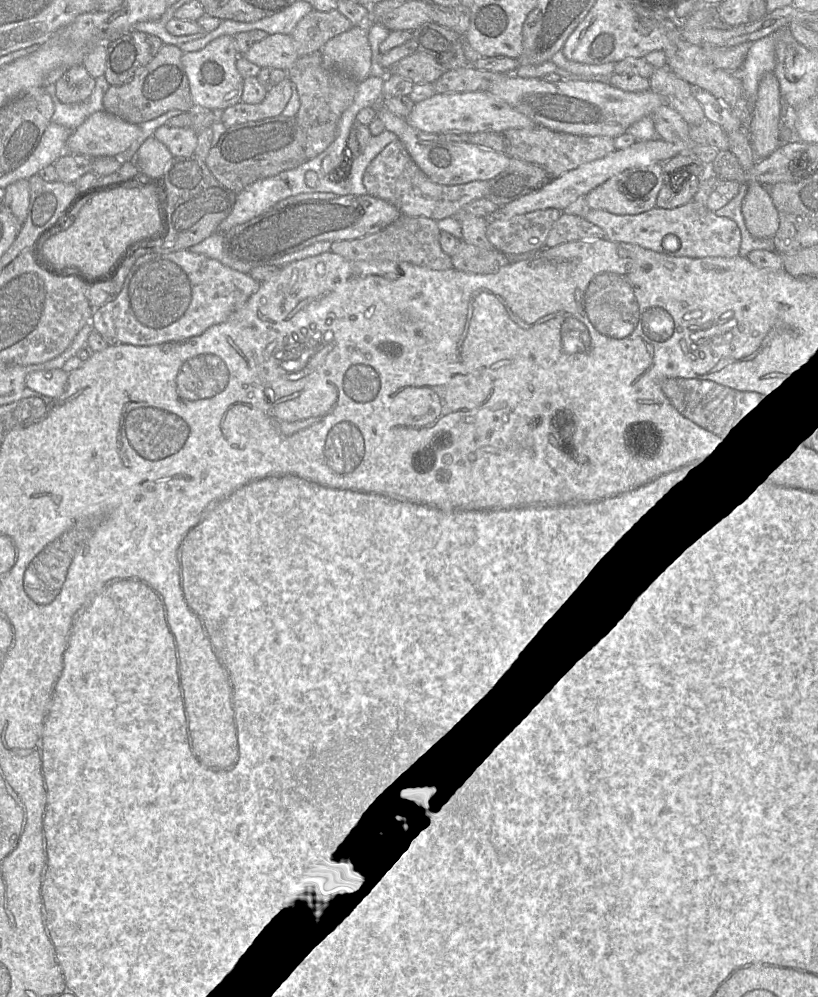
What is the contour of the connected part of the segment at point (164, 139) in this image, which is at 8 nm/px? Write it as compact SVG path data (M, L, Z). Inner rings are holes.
M163 124L155 130L153 136L169 149L173 157L191 156L197 146L198 134L189 127Z

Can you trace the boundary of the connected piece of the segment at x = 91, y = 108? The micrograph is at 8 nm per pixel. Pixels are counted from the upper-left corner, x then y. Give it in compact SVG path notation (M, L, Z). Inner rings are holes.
M104 75L95 79L95 87L91 96L84 102L64 104L56 96L55 84L45 86L54 103L51 122L62 125L71 131L80 126L90 115L103 111L103 96L110 85Z

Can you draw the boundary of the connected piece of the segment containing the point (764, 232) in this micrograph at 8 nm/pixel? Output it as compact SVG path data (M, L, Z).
M748 179L749 190L742 204L742 214L749 233L755 238L774 238L779 229L779 215L771 196L759 182Z

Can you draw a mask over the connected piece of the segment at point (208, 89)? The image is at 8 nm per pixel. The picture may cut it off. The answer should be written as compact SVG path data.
M220 36L198 51L183 52L181 63L189 82L193 105L196 108L223 111L241 101L243 77L237 70L239 53L233 36Z

